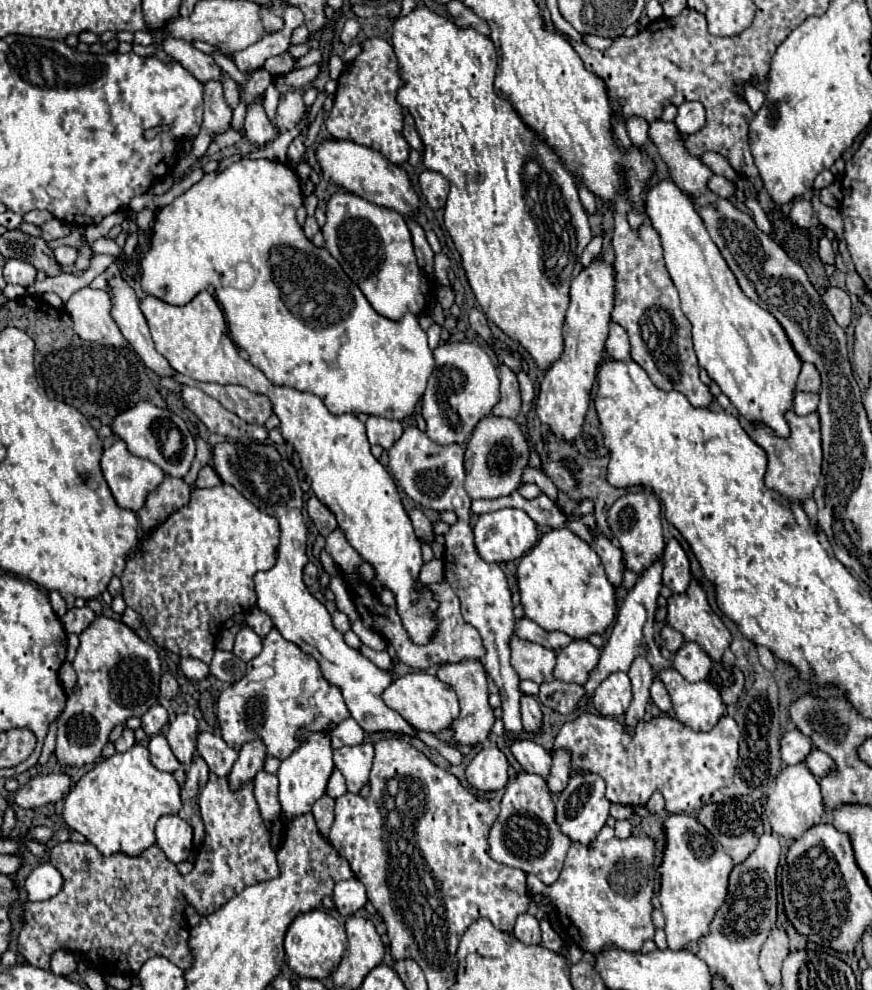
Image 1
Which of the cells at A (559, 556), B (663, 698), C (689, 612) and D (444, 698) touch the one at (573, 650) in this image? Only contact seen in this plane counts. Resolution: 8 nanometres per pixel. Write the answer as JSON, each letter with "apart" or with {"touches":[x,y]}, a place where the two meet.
{"A":{"touches":[580,639]},"B":"apart","C":"apart","D":"apart"}

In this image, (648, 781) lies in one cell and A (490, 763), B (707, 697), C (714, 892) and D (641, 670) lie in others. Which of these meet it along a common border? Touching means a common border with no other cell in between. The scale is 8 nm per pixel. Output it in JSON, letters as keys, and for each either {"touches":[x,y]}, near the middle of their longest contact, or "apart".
{"A":"apart","B":{"touches":[699,731]},"C":{"touches":[680,813]},"D":{"touches":[634,725]}}

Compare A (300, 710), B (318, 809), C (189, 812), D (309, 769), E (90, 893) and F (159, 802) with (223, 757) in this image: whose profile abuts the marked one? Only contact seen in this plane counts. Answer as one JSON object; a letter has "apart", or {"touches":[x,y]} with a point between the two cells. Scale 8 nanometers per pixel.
{"A":{"touches":[225,742]},"B":"apart","C":{"touches":[204,760]},"D":"apart","E":{"touches":[218,775]},"F":"apart"}

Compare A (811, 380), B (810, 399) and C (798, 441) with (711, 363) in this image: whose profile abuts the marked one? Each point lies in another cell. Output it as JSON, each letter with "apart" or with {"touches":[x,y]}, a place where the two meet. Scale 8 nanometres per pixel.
{"A":{"touches":[798,375]},"B":{"touches":[792,399]},"C":{"touches":[773,429]}}

